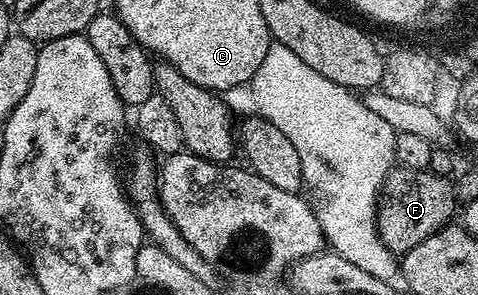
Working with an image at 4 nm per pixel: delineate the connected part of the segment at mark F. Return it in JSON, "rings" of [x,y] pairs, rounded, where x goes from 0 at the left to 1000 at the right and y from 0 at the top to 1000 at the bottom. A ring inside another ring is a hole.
{"rings":[[[824,566],[812,590],[797,647],[799,678],[787,708],[787,753],[799,820],[828,868],[841,868],[925,780],[950,739],[960,681],[950,620],[900,576],[864,576]]]}

